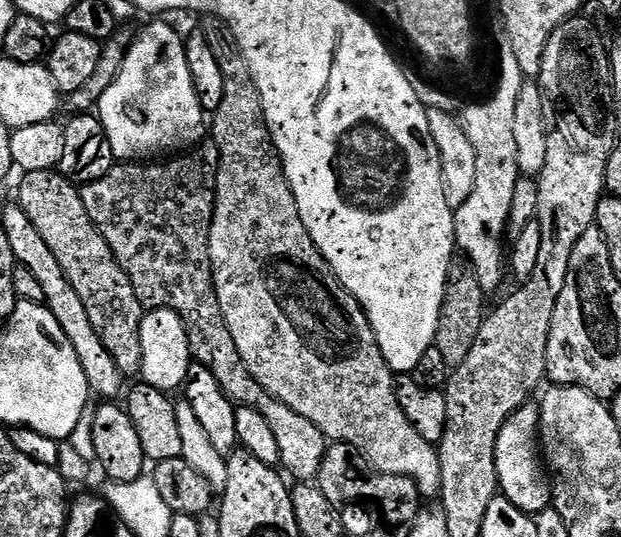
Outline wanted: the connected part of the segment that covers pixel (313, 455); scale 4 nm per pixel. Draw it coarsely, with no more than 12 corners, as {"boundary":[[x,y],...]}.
{"boundary":[[219,147],[81,185],[142,309],[174,309],[194,362],[259,411],[280,468],[330,442],[247,371],[211,263]]}

